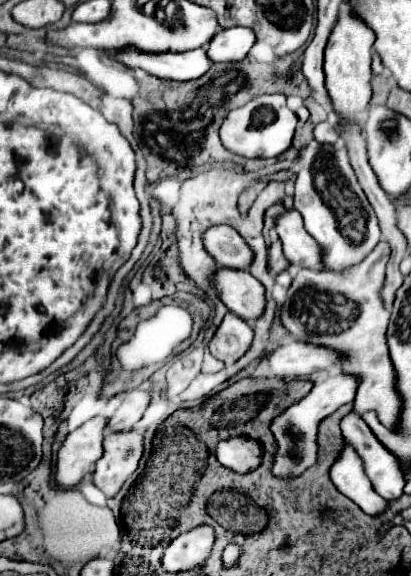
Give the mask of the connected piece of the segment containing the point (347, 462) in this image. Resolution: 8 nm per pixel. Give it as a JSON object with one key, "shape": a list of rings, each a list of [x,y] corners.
{"shape":[[[345,446],[341,456],[337,458],[337,464],[333,464],[331,480],[339,488],[339,492],[343,492],[351,500],[357,500],[363,512],[377,514],[385,510],[387,502],[375,494],[375,490],[371,488],[369,480],[361,470],[361,460],[349,446]]]}

